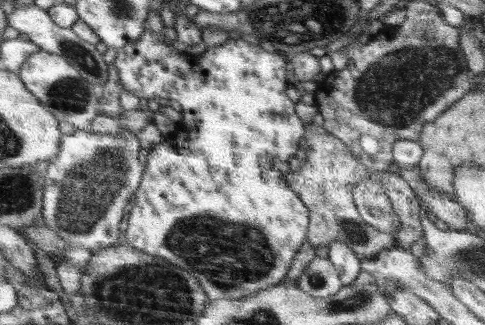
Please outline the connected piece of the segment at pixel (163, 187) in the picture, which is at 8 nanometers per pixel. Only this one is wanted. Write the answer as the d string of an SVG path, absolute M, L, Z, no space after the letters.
M147 30L138 40L121 47L113 62L122 90L138 98L172 103L182 113L180 129L145 152L143 183L140 184L140 189L134 197L134 205L129 211L124 242L140 251L163 257L174 265L180 266L180 269L193 274L199 280L199 285L206 291L208 299L240 301L244 297L255 296L260 291L267 291L281 284L291 269L296 252L300 249L302 242L307 239L308 229L310 229L310 210L303 204L303 200L295 190L288 189L289 183L286 183L286 173L289 172L288 159L290 157L295 159L295 153L299 151L300 140L305 136L304 125L294 113L294 103L284 95L286 69L284 69L282 55L264 51L258 42L243 37L237 40L228 39L226 43L209 47L204 53L194 56L181 52L172 45L164 44L165 38L164 34Z

